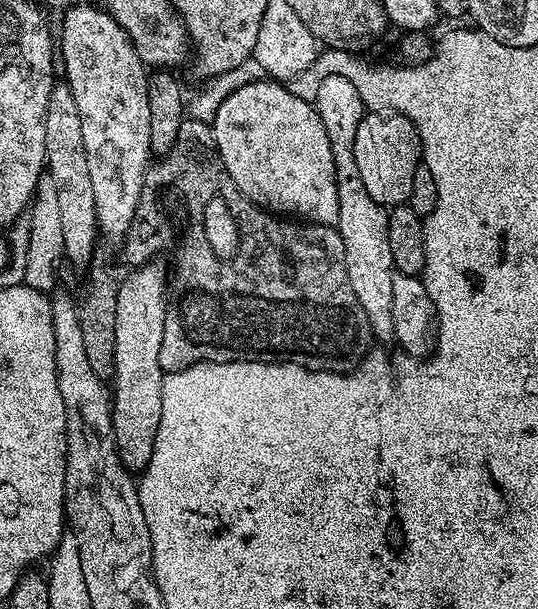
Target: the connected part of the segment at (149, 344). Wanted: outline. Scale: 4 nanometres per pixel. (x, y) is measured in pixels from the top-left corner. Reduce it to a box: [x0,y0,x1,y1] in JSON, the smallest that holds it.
[111,261,169,473]

